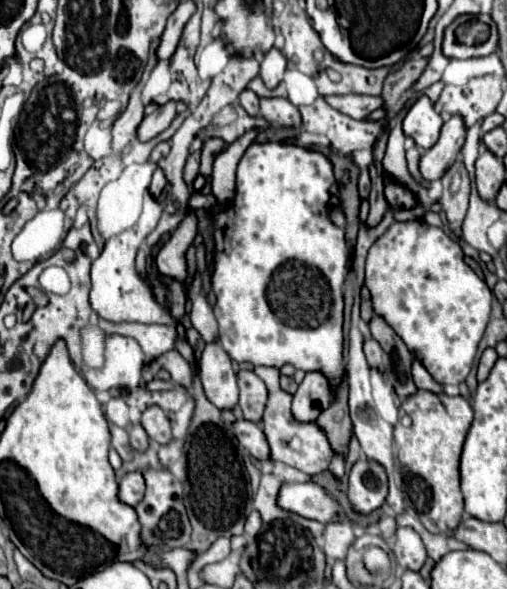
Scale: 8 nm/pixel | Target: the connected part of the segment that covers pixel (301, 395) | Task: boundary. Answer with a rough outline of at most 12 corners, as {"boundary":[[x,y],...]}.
{"boundary":[[307,373],[293,395],[299,423],[317,421],[329,407],[327,379]]}

